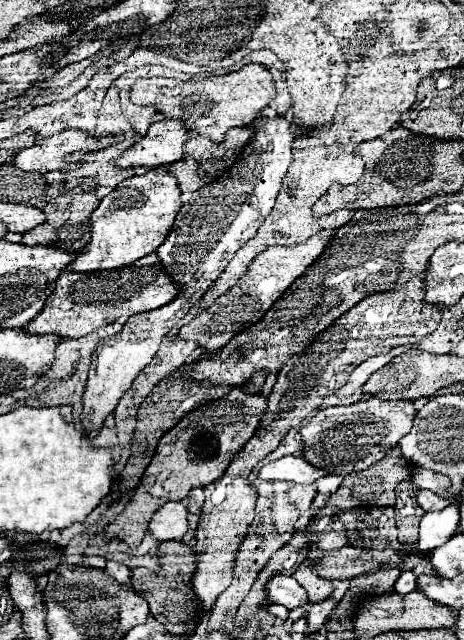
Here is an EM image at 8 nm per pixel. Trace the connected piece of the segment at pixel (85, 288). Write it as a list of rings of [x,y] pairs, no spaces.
[[[152,252],[130,266],[122,266],[116,270],[76,274],[64,272],[60,280],[56,280],[56,288],[48,298],[48,304],[40,310],[36,320],[30,320],[22,330],[28,334],[56,334],[60,338],[80,338],[94,332],[100,326],[108,326],[114,322],[124,324],[132,314],[154,310],[174,300],[178,288],[172,284],[170,276],[160,268],[158,256]]]

